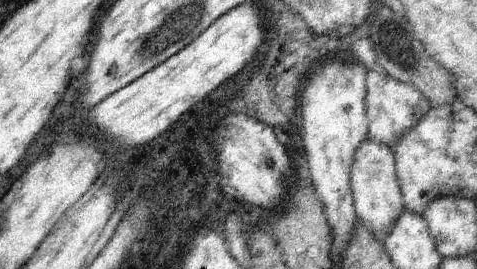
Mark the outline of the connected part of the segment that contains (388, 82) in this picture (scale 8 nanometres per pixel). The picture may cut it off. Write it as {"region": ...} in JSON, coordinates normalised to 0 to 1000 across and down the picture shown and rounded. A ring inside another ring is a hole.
{"region":[[[784,260],[769,279],[769,424],[774,509],[788,532],[826,546],[845,498],[872,472],[901,405],[897,364],[868,312],[853,312],[822,283],[805,283]]]}

